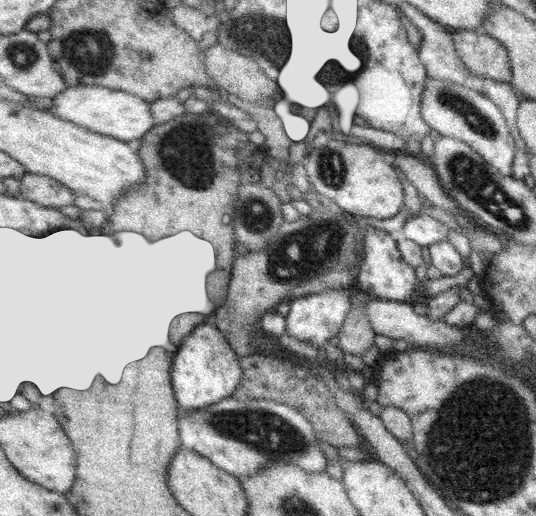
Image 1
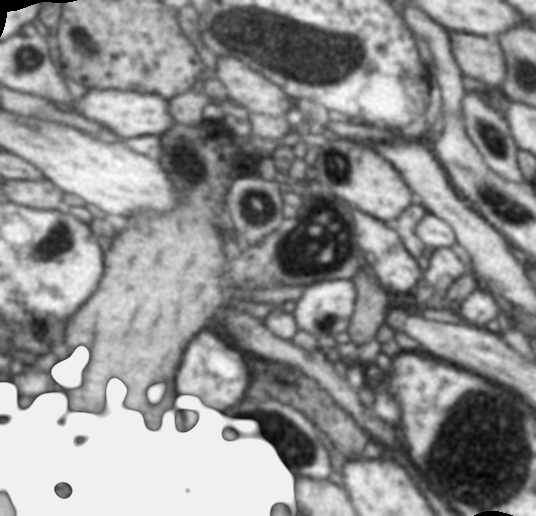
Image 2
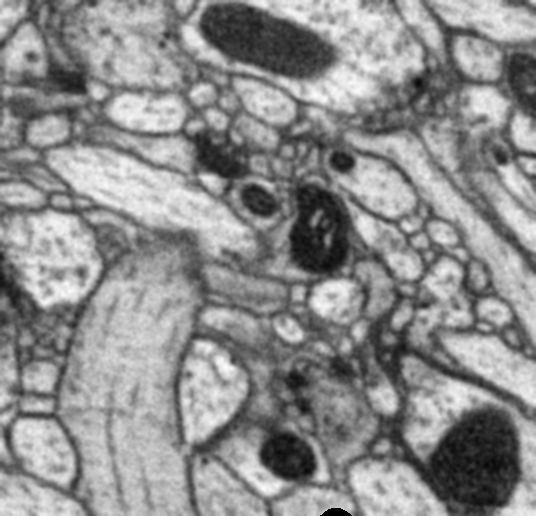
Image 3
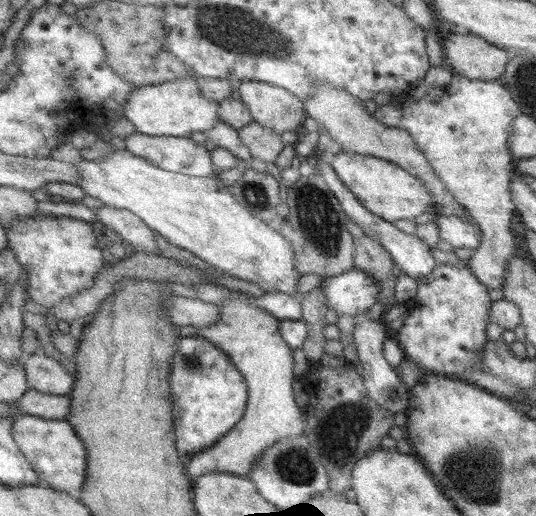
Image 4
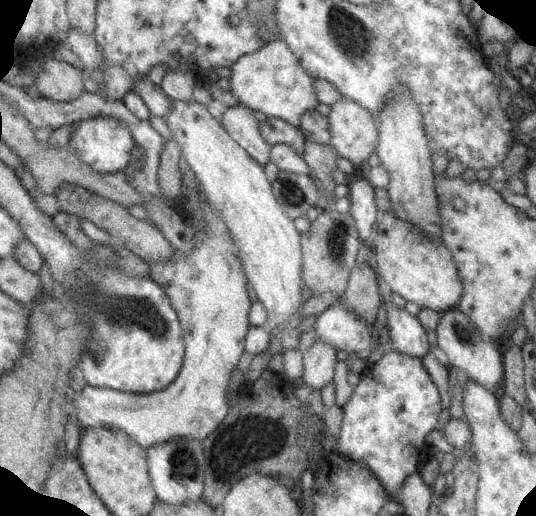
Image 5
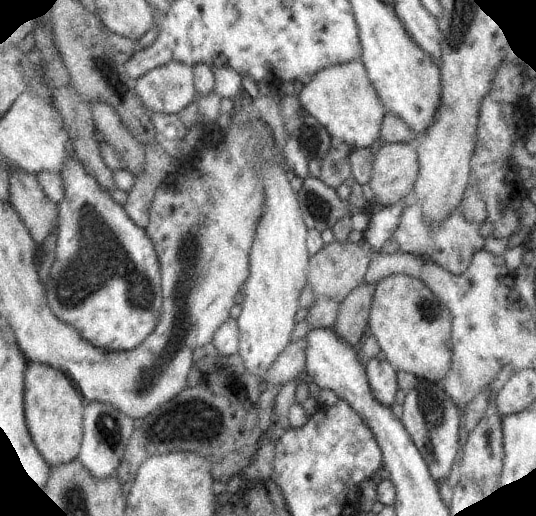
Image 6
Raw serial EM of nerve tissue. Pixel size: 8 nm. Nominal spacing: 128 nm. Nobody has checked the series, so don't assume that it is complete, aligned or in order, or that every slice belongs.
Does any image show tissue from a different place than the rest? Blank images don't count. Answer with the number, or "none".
none

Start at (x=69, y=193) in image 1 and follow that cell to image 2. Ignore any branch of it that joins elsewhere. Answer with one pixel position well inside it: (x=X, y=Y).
(x=40, y=194)

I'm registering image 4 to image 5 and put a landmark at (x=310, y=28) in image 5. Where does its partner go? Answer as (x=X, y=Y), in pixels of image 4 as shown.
(x=186, y=39)

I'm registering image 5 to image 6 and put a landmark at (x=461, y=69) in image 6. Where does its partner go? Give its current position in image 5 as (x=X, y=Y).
(x=381, y=13)

